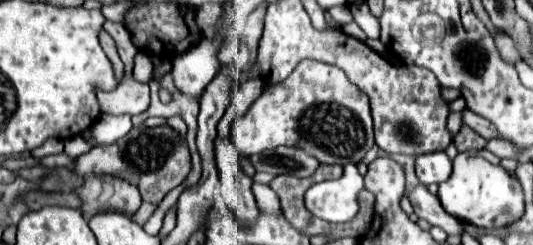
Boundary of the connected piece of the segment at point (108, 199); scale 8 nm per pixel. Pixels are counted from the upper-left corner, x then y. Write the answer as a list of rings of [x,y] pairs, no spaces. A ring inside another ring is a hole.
[[[88,177],[82,187],[76,189],[82,199],[84,217],[94,217],[104,211],[120,211],[124,215],[134,215],[140,205],[140,191],[128,181],[114,177]]]

